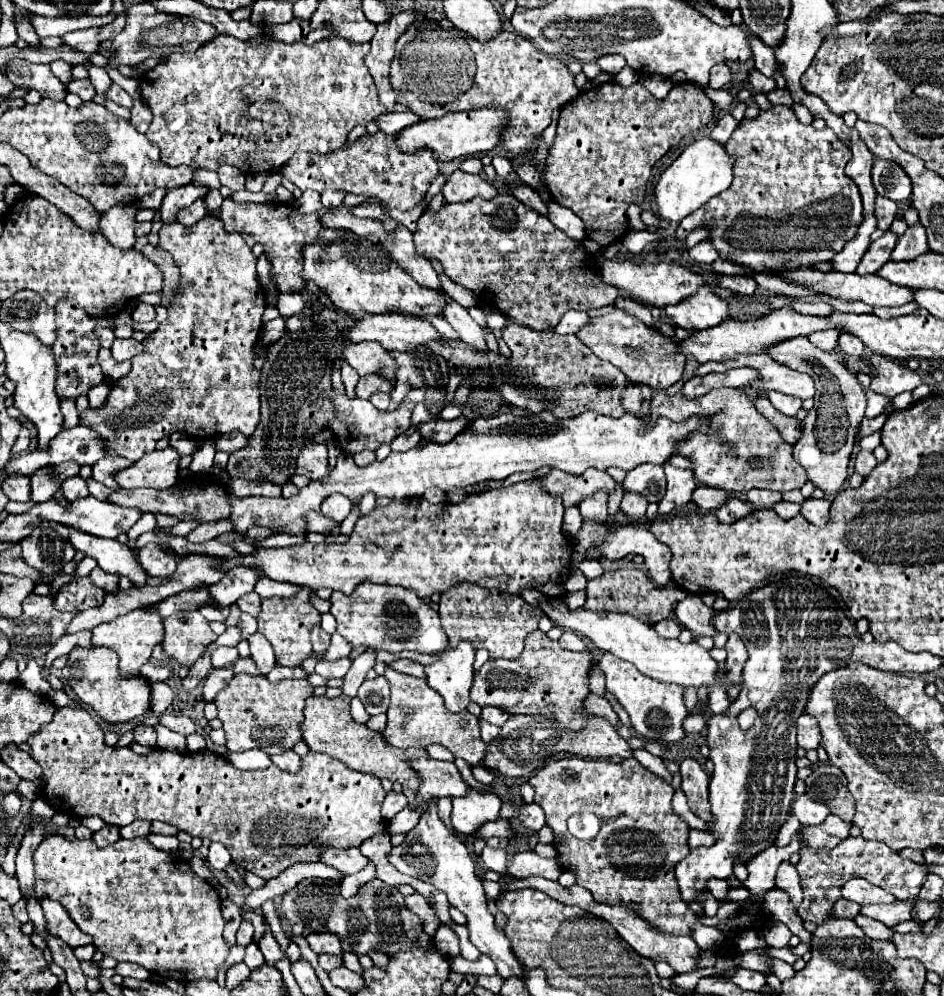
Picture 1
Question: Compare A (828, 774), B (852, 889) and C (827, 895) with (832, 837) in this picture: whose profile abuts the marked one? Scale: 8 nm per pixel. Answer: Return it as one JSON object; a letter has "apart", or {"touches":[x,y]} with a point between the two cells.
{"A":{"touches":[840,817]},"B":"apart","C":{"touches":[825,849]}}

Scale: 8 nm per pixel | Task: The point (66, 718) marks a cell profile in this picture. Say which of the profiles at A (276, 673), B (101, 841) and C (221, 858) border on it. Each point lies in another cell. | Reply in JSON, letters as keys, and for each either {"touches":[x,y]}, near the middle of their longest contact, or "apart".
{"A":"apart","B":{"touches":[113,824]},"C":{"touches":[226,848]}}

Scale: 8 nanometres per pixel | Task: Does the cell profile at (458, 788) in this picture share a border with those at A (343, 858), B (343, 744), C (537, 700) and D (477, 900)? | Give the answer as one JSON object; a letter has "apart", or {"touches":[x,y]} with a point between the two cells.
{"A":"apart","B":{"touches":[418,771]},"C":"apart","D":{"touches":[427,798]}}

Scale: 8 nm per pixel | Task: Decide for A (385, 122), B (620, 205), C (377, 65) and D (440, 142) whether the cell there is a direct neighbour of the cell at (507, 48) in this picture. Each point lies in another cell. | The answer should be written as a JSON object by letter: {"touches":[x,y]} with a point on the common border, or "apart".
{"A":{"touches":[414,113]},"B":{"touches":[570,100]},"C":{"touches":[396,97]},"D":{"touches":[471,110]}}

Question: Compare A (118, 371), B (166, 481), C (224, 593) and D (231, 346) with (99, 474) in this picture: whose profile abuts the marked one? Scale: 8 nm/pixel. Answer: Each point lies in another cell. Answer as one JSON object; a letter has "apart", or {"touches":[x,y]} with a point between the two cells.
{"A":"apart","B":{"touches":[119,470]},"C":"apart","D":{"touches":[120,456]}}

